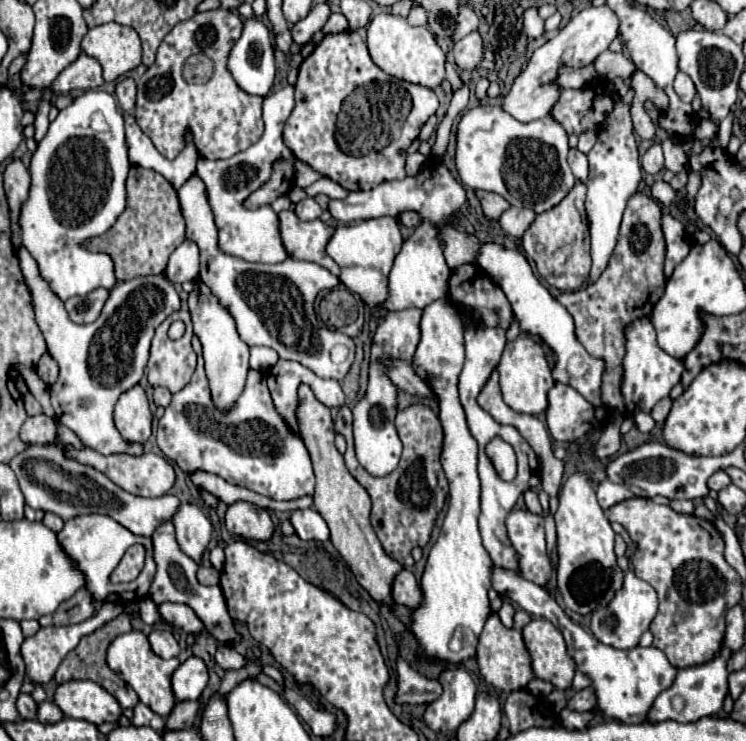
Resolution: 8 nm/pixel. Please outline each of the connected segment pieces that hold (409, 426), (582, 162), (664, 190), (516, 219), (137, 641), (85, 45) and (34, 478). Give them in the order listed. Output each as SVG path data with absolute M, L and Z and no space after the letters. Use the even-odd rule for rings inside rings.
M412 405L404 411L398 411L398 417L395 418L395 426L398 429L398 435L404 443L404 453L402 453L402 459L400 459L400 465L392 471L392 477L372 477L358 461L356 461L356 455L354 455L354 441L352 441L352 417L348 417L348 407L340 407L338 409L338 415L334 419L334 429L336 433L340 433L344 439L346 439L346 453L344 453L344 461L346 461L346 469L352 473L352 477L368 491L370 499L372 499L372 513L370 513L370 521L372 521L372 527L384 547L384 551L394 559L398 561L402 567L412 567L414 565L414 559L410 555L410 551L414 547L424 547L428 541L430 541L430 535L432 535L432 529L434 529L434 523L436 523L436 517L438 513L442 511L444 507L444 501L446 501L446 489L442 487L440 489L440 481L442 485L444 479L442 479L442 465L440 465L440 453L442 453L442 439L444 439L444 431L442 431L442 425L440 425L440 419L436 413L432 413L430 407L424 407L424 405Z
M570 149L568 165L570 165L570 169L572 169L572 173L574 173L574 177L578 181L586 181L588 179L588 157L582 151Z
M656 181L652 187L650 187L650 191L652 191L652 197L654 199L658 199L660 203L664 203L664 205L670 205L670 203L676 203L676 191L666 183L666 181Z
M510 207L508 211L502 213L502 217L500 217L500 225L502 225L502 229L504 229L508 235L520 239L520 237L524 235L524 231L532 225L534 217L536 217L536 213L534 213L532 209Z
M130 631L130 633L118 635L110 643L110 647L108 647L108 665L118 677L122 677L122 681L126 681L138 693L138 697L140 697L140 701L144 705L148 705L160 717L168 717L170 715L170 711L176 705L176 697L174 697L174 691L172 691L172 683L170 683L172 673L180 665L180 661L176 657L170 659L170 661L160 659L150 649L148 637L142 631Z
M104 23L104 25L90 29L86 37L82 39L82 51L98 59L98 63L104 69L104 81L116 81L120 75L138 67L142 59L142 45L140 45L138 33L132 27L118 25L118 23Z
M30 445L26 451L18 453L10 461L10 467L18 477L26 503L32 509L52 511L52 513L60 515L64 521L68 521L76 515L104 513L104 515L110 515L112 519L116 519L118 523L122 523L124 527L128 527L132 533L150 537L154 533L154 529L158 529L158 525L172 521L172 517L180 505L180 499L170 493L166 493L162 497L152 497L152 499L134 497L134 495L126 493L124 489L118 489L118 485L114 485L104 473L100 473L88 465L82 465L74 459L66 459L62 453L62 447L58 447L58 445ZM46 467L52 469L50 475L56 475L56 477L62 475L62 477L56 479L56 483L46 479Z

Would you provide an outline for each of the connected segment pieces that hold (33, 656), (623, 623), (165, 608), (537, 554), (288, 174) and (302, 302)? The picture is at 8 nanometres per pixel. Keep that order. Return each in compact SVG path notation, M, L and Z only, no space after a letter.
M104 603L104 605L100 607L100 611L98 611L94 617L86 619L84 623L64 625L64 627L40 627L40 631L38 631L36 635L26 637L24 643L22 643L22 657L24 657L24 663L26 663L26 675L28 675L34 683L38 683L38 685L48 683L48 681L54 677L54 673L56 673L58 665L62 663L62 659L78 645L78 641L80 641L84 635L88 635L88 633L92 633L92 631L95 631L98 627L102 627L106 621L112 621L112 619L114 619L116 615L120 615L122 611L124 611L122 605Z
M628 569L626 577L624 577L624 585L616 593L616 597L610 601L610 605L606 609L596 609L592 613L590 629L592 629L594 637L598 641L602 641L604 645L612 645L616 649L632 649L638 645L642 633L648 631L652 619L656 617L656 611L658 611L658 597L656 597L654 587L650 583L638 579L634 575L634 571Z
M162 603L160 615L166 623L182 629L184 633L206 633L202 621L196 617L196 613L188 605L180 603Z
M512 511L506 519L508 537L520 555L520 573L536 585L548 585L552 563L546 549L544 517L530 511Z
M286 159L274 161L270 181L266 181L266 185L262 185L246 199L245 207L248 209L260 207L260 197L266 197L265 204L272 203L274 199L290 191L292 181L294 181L294 161L286 161Z
M192 175L178 189L178 199L180 199L180 209L182 209L182 215L186 221L186 239L192 239L200 247L200 281L204 285L208 285L210 293L214 293L218 303L222 307L226 307L228 313L234 317L234 323L236 323L236 329L238 329L238 335L242 337L242 341L248 345L270 347L280 355L280 359L298 361L324 379L340 381L342 377L346 377L346 373L350 371L350 365L354 363L356 345L350 337L338 333L336 329L328 329L328 327L320 325L320 321L316 319L316 313L314 313L316 295L324 287L332 289L334 285L338 285L338 277L316 263L298 261L292 257L288 257L286 261L276 263L276 265L262 265L262 263L248 263L244 259L222 253L216 245L218 231L216 231L216 225L212 223L212 211L210 211L208 199L206 199L206 187L198 175Z

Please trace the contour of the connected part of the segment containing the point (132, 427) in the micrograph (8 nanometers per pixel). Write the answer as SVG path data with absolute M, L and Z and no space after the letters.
M134 385L126 393L122 393L114 409L114 423L126 441L146 443L146 439L150 437L152 413L146 393L140 385Z

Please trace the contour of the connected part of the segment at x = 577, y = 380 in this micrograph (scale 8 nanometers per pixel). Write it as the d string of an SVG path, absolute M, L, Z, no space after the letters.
M482 243L478 253L476 253L476 263L490 273L492 277L498 279L500 289L506 293L508 301L512 303L514 315L520 323L522 333L532 333L538 335L554 353L556 353L556 367L552 371L554 379L560 383L572 385L576 391L584 395L586 401L590 401L596 409L596 423L604 425L606 423L606 405L600 399L600 383L602 383L602 373L604 373L604 361L594 359L586 353L586 349L576 341L574 337L574 321L570 313L550 295L550 291L536 279L530 263L526 257L516 251L516 249L506 249L498 243Z

